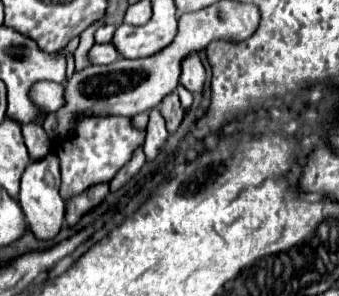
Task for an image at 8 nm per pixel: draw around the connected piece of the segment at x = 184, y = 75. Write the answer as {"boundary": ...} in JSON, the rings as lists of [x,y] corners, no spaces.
{"boundary":[[[195,52],[183,58],[183,62],[181,62],[181,80],[179,82],[191,92],[201,92],[203,90],[205,68],[203,68],[203,64],[201,64],[201,60]]]}

